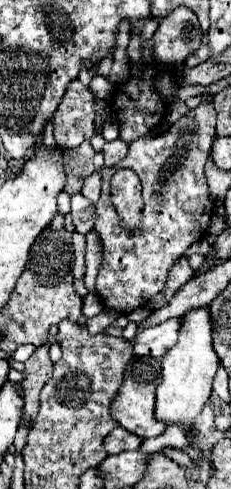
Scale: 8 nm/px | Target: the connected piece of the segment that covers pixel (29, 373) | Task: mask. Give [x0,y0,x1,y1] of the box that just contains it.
[23,340,53,422]

